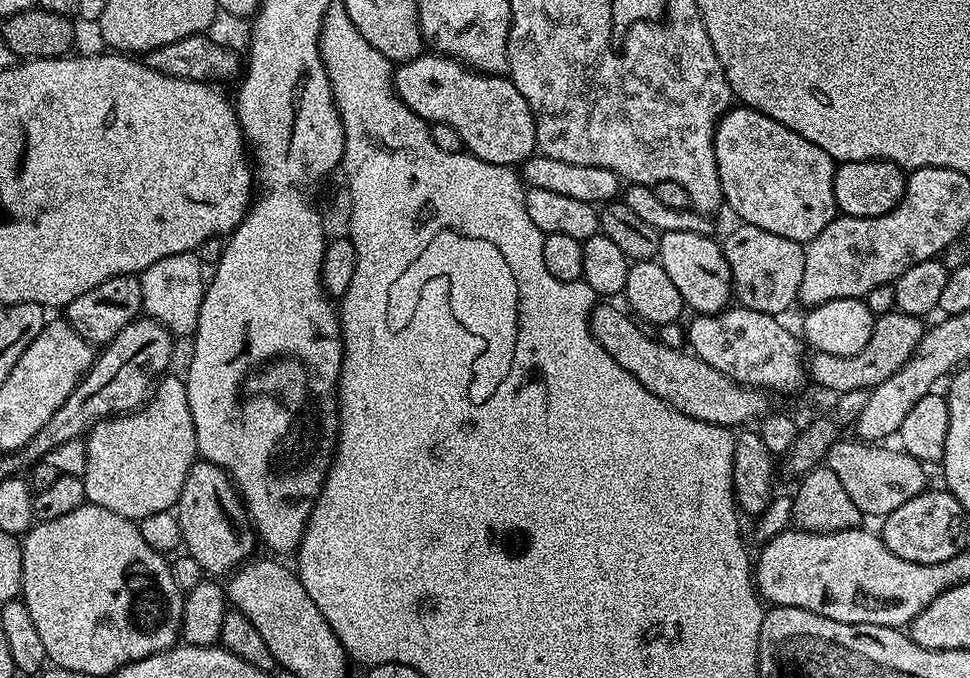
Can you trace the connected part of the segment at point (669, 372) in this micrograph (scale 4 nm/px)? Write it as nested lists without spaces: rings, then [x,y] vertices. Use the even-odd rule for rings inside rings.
[[[600,302],[592,309],[592,336],[600,343],[602,350],[606,350],[606,354],[610,354],[610,358],[614,358],[622,370],[634,374],[634,378],[638,378],[638,382],[642,382],[650,394],[662,398],[671,408],[677,408],[690,418],[730,429],[747,420],[755,421],[769,411],[769,397],[761,389],[737,384],[726,374],[714,370],[714,366],[693,356],[691,351],[679,352],[668,344],[660,344],[657,338],[647,337],[634,326],[632,316],[623,307],[615,308],[612,304],[615,303]]]

